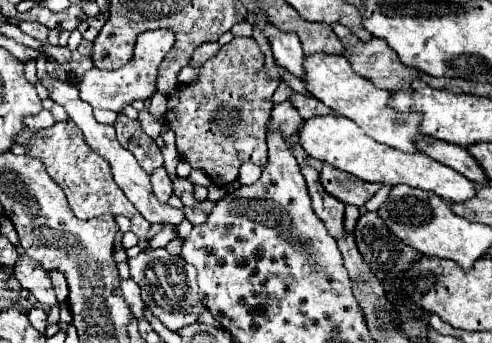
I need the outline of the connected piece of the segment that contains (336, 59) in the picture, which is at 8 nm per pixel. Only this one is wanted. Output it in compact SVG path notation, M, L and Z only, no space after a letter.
M313 53L303 59L303 77L307 91L325 103L329 109L337 111L339 115L355 121L371 139L377 143L389 145L399 151L415 153L415 137L419 137L419 113L395 113L387 101L391 99L389 91L377 89L365 77L355 75L349 61L343 55L329 55L329 53Z

